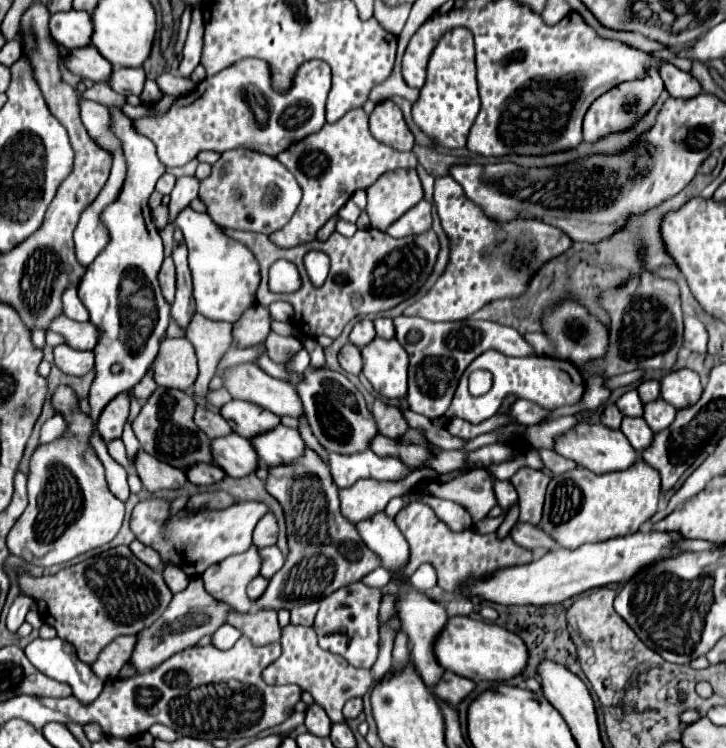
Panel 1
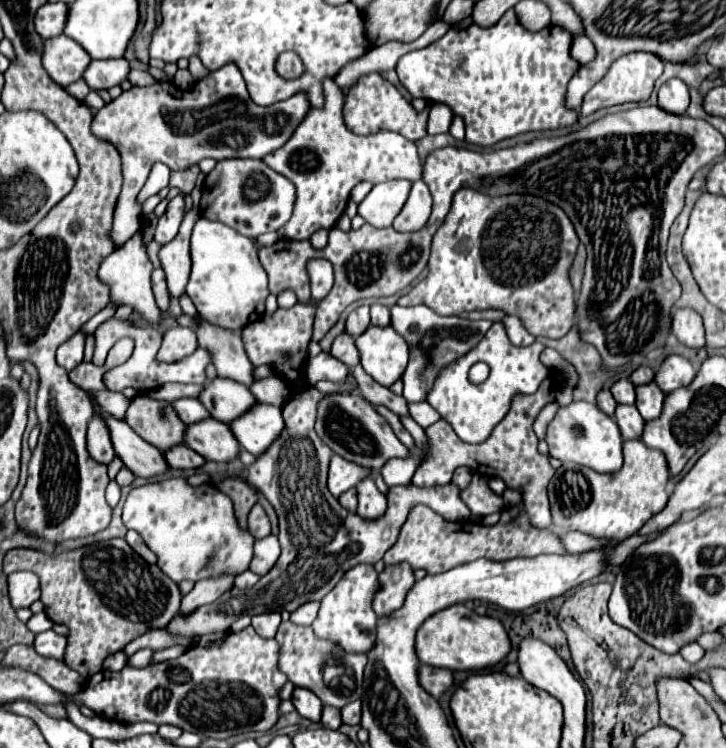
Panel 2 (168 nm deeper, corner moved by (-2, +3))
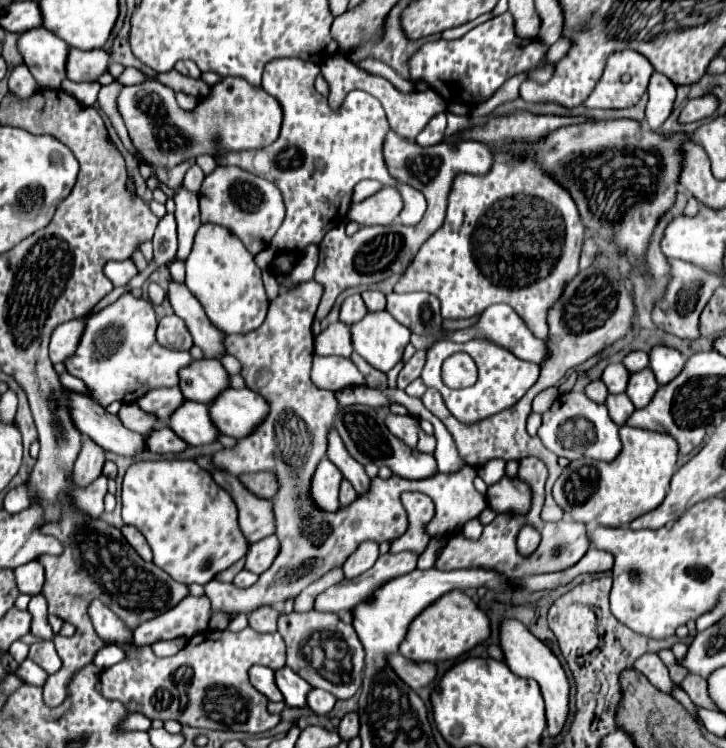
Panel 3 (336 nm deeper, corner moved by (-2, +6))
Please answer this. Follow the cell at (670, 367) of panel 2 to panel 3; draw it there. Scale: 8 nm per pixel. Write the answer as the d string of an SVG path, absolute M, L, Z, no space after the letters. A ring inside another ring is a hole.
M658 344L650 350L650 368L656 374L658 384L666 384L672 378L676 378L684 368L684 364L686 364L686 358L674 348Z

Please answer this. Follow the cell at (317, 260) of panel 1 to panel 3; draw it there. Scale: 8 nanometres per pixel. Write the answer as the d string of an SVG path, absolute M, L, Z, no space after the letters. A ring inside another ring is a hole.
M314 280L296 284L290 290L278 294L268 308L264 324L248 334L230 334L224 338L226 352L238 358L242 364L242 378L246 388L262 394L270 406L270 414L254 434L238 438L232 448L222 448L214 454L214 466L228 470L230 474L272 470L278 476L280 490L274 498L276 514L276 536L282 544L280 554L274 564L258 578L250 588L236 588L234 584L224 584L212 580L204 586L206 596L212 602L212 612L222 610L228 614L250 614L260 606L272 606L288 598L298 596L308 584L316 582L334 566L342 566L346 558L364 540L396 540L408 530L408 514L400 502L404 492L422 492L432 498L436 512L426 526L430 536L446 536L478 516L488 504L486 496L480 494L472 480L476 478L476 468L464 466L454 474L436 474L426 480L404 480L400 476L382 480L372 478L370 490L358 496L350 506L340 508L334 514L320 512L310 500L310 478L318 462L326 456L326 434L332 426L334 414L338 412L336 392L322 390L312 384L310 368L314 356L314 336L312 320L322 296L322 286Z

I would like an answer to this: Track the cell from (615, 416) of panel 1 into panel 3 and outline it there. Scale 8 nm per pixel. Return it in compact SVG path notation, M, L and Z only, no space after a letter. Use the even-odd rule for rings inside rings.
M592 380L592 382L584 388L584 394L586 394L590 400L594 400L594 402L604 404L604 400L606 400L606 396L608 396L608 390L606 390L606 386L604 386L602 380Z

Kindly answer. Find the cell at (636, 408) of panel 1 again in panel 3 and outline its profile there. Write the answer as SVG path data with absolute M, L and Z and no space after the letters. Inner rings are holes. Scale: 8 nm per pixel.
M608 364L606 370L602 372L602 382L606 384L610 394L620 394L626 390L630 372L622 364Z

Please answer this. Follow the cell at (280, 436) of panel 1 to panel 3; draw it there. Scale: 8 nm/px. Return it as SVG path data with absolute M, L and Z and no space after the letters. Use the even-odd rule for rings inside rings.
M226 388L226 394L218 394L208 406L208 414L218 432L232 438L244 438L266 418L268 404L260 394L248 388Z

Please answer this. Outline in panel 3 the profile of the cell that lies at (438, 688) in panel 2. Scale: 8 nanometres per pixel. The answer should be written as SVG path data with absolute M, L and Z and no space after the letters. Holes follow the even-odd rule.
M390 654L390 666L412 690L428 686L436 676L436 666L430 662L412 662L402 654Z

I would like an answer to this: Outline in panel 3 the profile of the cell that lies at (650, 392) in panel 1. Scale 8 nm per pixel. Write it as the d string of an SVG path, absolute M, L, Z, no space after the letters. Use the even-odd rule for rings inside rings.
M642 350L630 352L630 354L624 356L624 366L628 368L628 372L638 372L638 370L648 366L648 354L642 352Z

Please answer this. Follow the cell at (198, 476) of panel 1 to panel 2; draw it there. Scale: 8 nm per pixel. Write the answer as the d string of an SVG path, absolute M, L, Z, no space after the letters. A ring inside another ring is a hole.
M178 445L178 447L172 447L164 453L166 461L170 467L174 469L198 469L206 463L206 459L198 453L194 453L190 447L184 447L184 445Z

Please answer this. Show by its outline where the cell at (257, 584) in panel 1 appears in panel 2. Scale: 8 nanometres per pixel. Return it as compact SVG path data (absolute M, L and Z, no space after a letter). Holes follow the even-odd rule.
M244 571L244 573L240 573L240 575L236 577L236 587L238 587L238 589L248 589L248 587L256 585L258 579L260 579L260 575L256 575L256 573L252 573L252 571Z

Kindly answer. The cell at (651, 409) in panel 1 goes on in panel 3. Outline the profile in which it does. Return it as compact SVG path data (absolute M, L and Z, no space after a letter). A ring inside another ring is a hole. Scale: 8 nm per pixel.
M650 368L640 370L638 374L630 374L626 394L628 394L628 398L632 400L632 404L636 408L644 408L646 402L652 400L656 390L658 390L658 382L656 382L656 378L654 378Z

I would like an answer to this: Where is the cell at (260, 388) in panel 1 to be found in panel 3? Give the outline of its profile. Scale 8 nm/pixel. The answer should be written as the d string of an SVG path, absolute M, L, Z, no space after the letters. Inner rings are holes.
M170 280L168 300L172 304L174 314L180 316L186 322L186 326L188 326L192 338L194 338L194 344L202 348L204 356L206 358L218 358L224 352L224 344L222 344L224 334L218 332L210 324L210 320L204 314L200 302L186 288L186 284L178 284L178 282Z

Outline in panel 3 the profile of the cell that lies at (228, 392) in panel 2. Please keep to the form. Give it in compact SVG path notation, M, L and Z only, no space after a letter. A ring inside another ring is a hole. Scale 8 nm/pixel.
M216 358L190 362L180 370L180 390L186 400L210 404L228 386L228 372Z

